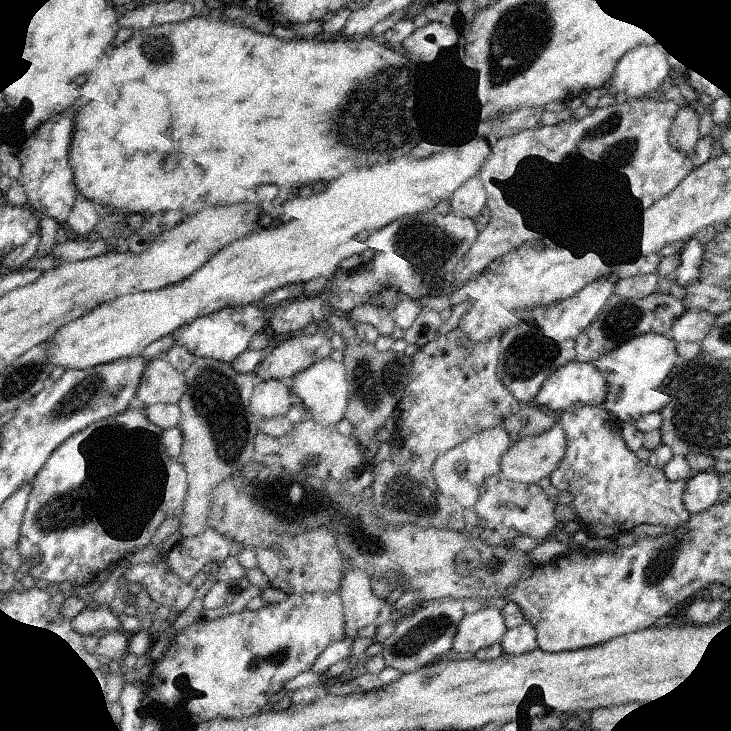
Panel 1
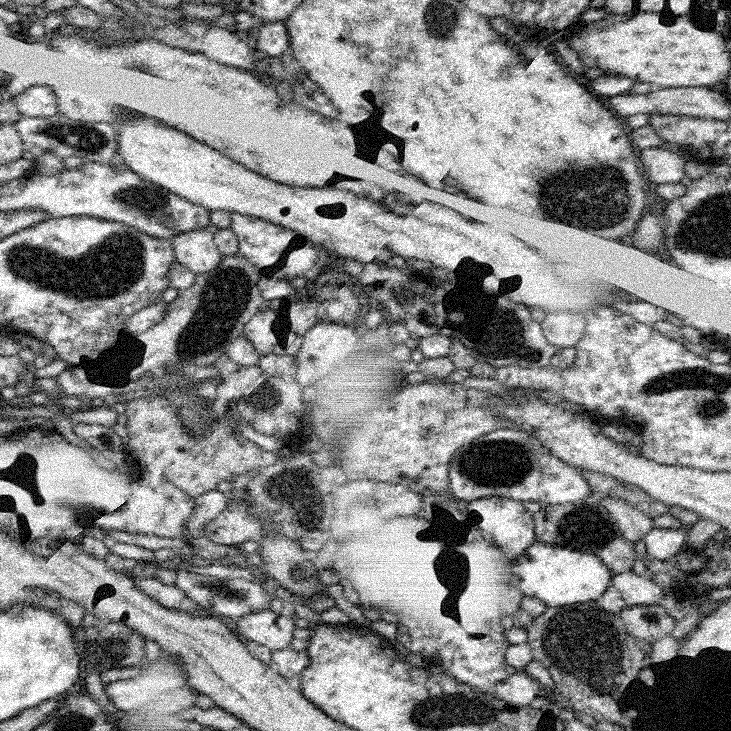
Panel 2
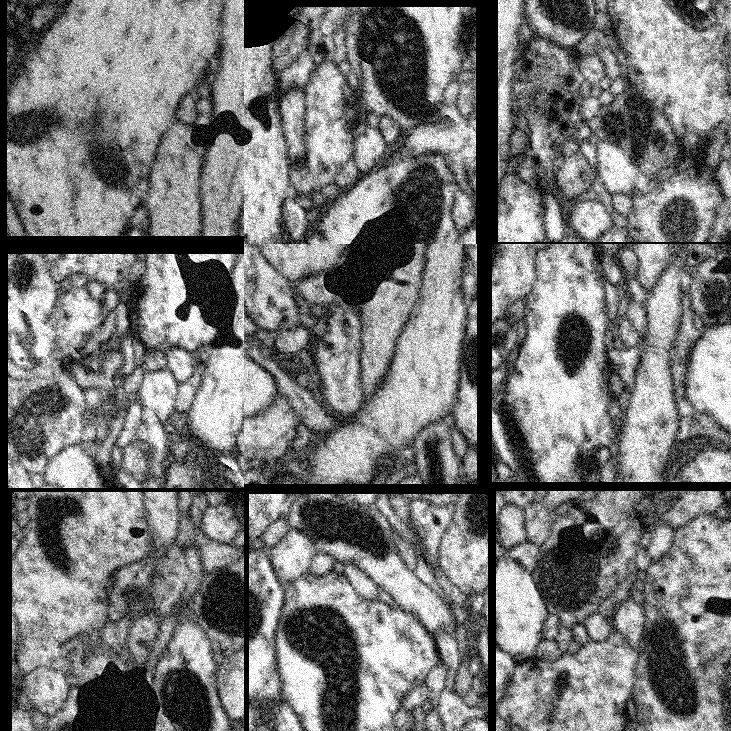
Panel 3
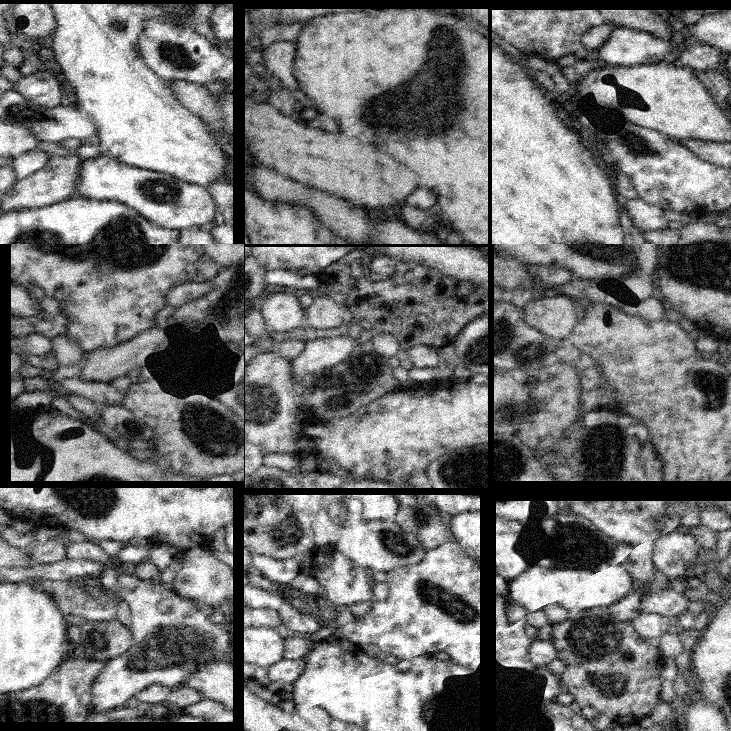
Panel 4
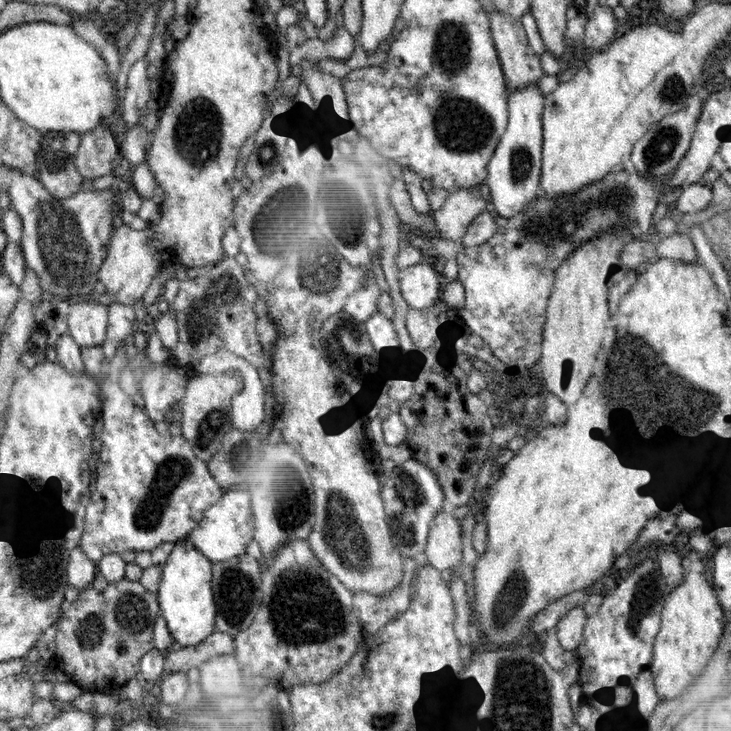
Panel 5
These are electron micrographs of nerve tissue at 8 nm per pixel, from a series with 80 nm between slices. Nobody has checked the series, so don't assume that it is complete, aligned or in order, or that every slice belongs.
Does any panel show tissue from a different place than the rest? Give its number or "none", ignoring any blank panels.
none

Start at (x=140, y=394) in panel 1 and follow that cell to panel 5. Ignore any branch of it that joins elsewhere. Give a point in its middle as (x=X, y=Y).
(x=462, y=206)

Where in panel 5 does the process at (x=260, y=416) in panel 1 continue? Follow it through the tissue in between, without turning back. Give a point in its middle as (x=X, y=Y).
(x=418, y=285)

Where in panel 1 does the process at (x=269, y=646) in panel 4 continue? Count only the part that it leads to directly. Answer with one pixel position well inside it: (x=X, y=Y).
(x=478, y=630)

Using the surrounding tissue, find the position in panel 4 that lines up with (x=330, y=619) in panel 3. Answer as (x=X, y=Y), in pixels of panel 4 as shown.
(x=145, y=256)

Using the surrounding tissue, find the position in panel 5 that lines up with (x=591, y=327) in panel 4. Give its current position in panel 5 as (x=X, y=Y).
(x=436, y=586)

